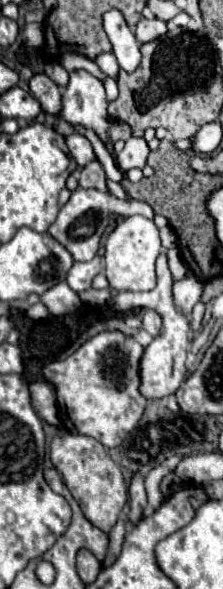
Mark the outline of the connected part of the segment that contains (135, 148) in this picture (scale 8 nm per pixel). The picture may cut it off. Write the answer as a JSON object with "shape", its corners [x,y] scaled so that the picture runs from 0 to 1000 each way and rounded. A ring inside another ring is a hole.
{"shape":[[[583,233],[565,239],[565,250],[520,263],[520,280],[547,294],[565,294],[574,287],[646,287],[655,284],[655,270],[673,263],[664,243],[646,239],[646,233]]]}

